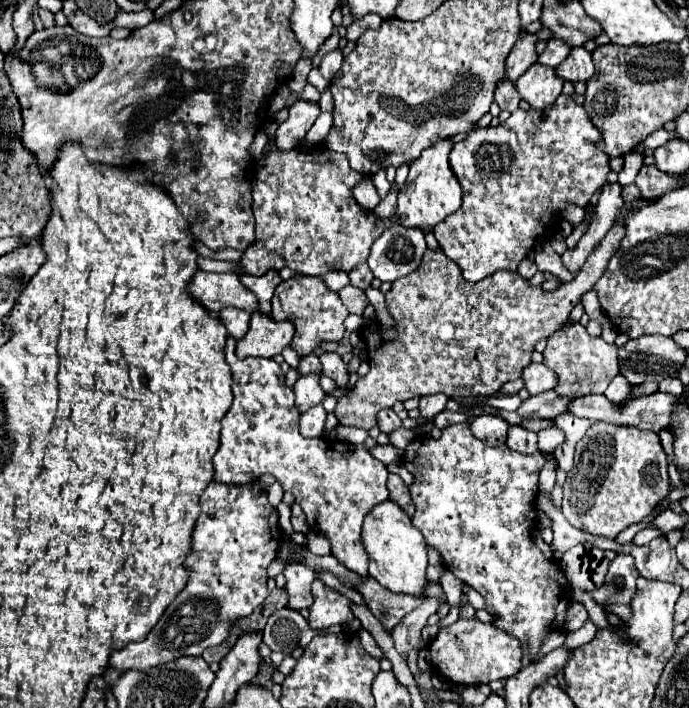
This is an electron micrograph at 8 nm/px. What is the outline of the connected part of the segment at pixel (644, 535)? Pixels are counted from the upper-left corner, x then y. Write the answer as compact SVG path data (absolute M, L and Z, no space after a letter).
M645 528L645 530L641 530L641 532L633 538L633 544L643 546L643 544L649 544L649 542L651 542L653 538L657 538L657 536L661 536L659 530L655 530L655 528Z

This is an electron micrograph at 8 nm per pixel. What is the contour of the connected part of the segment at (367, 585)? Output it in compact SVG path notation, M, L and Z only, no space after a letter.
M373 578L359 584L357 590L365 598L369 610L381 620L385 630L391 630L407 612L417 608L417 602L423 604L425 600L423 596L421 600L413 600L413 596L401 596L397 592L389 592L387 588L381 588L381 584L377 584L377 580Z

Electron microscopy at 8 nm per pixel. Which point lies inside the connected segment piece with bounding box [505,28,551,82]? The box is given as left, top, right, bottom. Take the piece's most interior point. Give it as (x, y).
(523, 55)

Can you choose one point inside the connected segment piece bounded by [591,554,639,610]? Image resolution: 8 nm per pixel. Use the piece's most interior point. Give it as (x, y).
(619, 588)

